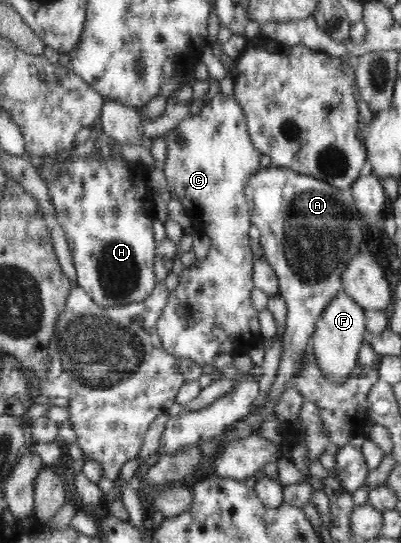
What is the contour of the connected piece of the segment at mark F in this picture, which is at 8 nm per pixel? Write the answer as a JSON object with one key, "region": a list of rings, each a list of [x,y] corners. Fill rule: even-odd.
{"region":[[[345,291],[338,293],[323,310],[315,324],[315,331],[311,335],[311,349],[315,354],[315,362],[323,370],[324,377],[334,382],[343,382],[351,376],[351,370],[358,361],[358,353],[364,336],[367,334],[365,327],[365,309],[353,298],[347,296]]]}

